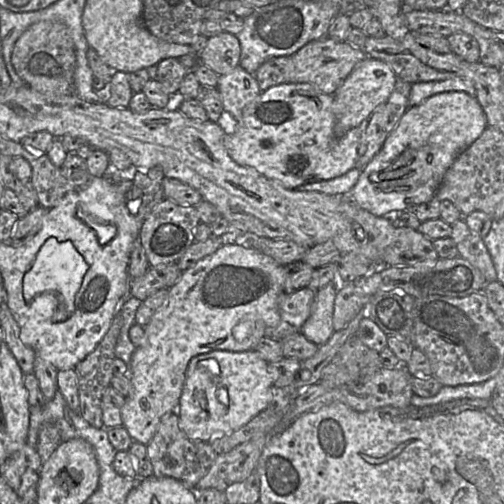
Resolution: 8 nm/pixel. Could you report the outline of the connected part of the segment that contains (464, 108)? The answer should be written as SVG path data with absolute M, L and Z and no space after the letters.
M462 91L438 93L417 106L409 107L386 138L381 150L361 170L350 197L360 207L379 217L390 211L409 212L411 206L436 197L447 170L456 158L480 137L487 126L486 115L477 99Z

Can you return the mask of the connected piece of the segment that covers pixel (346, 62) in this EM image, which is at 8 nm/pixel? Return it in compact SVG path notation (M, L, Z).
M330 37L313 40L290 56L293 61L293 77L291 83L308 83L321 92L333 95L356 65L367 58L366 52L345 41L337 41Z

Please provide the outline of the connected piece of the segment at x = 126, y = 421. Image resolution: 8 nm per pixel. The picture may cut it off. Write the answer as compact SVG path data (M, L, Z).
M222 245L214 253L197 261L193 266L182 272L179 280L168 289L168 296L163 305L154 313L149 323L144 326L144 337L142 344L136 348L129 365L129 376L131 378L131 391L125 398L125 403L121 408L122 426L127 430L134 442L147 445L153 438L161 418L172 413L179 404L179 399L184 387L186 369L190 360L200 354L209 353L215 350L226 350L241 352L253 350L260 339L264 337L267 327L276 327L280 323L280 313L278 308L278 298L285 293L285 266L278 264L271 257L262 252L240 245Z

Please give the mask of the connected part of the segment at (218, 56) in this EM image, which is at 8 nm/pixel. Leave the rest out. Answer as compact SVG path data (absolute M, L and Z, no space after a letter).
M223 31L208 38L206 47L199 53L199 63L220 76L239 66L240 56L241 46L237 36Z

